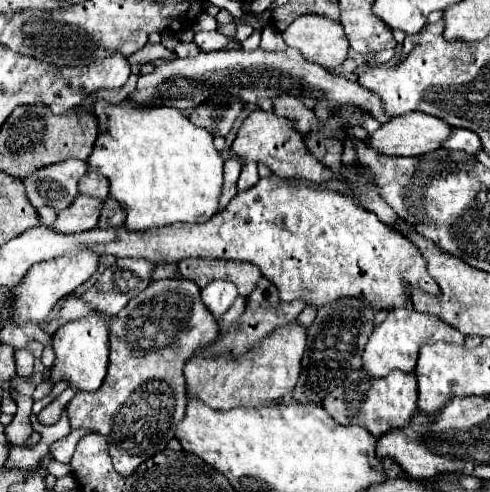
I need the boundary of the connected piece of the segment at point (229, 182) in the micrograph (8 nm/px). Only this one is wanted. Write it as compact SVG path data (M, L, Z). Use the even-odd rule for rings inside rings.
M230 156L224 162L224 188L222 188L222 196L220 196L220 210L226 208L226 204L232 200L232 196L238 194L236 182L242 170L242 160L238 156Z

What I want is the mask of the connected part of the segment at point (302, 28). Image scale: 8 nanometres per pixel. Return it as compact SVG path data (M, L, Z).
M318 14L298 16L282 36L288 46L298 48L308 60L314 60L324 68L336 68L342 64L350 48L342 24Z

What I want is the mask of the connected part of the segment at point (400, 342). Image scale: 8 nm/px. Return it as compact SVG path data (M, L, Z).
M396 308L392 310L386 320L372 332L366 350L364 350L364 370L370 372L372 376L386 376L390 370L398 368L402 372L412 372L416 366L418 358L418 348L422 344L438 342L438 340L448 340L454 344L464 344L464 334L440 320L438 316L432 314L420 314L412 308Z

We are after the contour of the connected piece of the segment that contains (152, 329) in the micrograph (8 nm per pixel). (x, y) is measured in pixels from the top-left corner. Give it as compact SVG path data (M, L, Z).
M168 278L150 284L144 292L132 298L118 316L112 318L110 330L110 364L102 386L94 392L78 392L68 404L68 416L72 430L90 428L96 434L106 436L110 444L110 456L114 468L122 476L130 476L144 460L164 450L168 440L174 438L176 424L184 416L186 408L186 380L184 364L194 352L218 338L220 326L212 312L200 300L198 286L186 278Z

